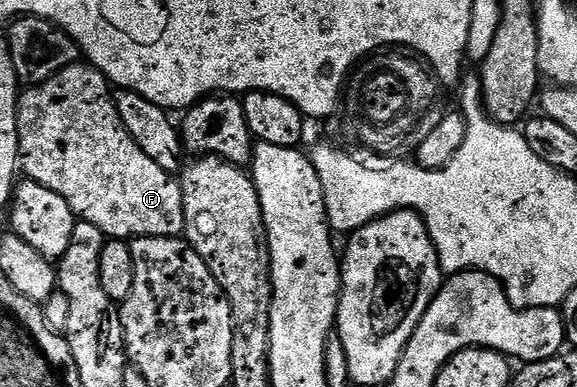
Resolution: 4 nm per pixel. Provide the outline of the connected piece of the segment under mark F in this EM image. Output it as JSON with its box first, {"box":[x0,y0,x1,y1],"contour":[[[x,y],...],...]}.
{"box":[16,64,184,239],"contour":[[[77,64],[58,72],[53,78],[42,84],[27,87],[18,98],[16,135],[20,145],[18,166],[23,177],[50,188],[50,192],[58,192],[58,196],[62,196],[62,200],[66,200],[66,204],[70,204],[70,208],[75,212],[79,221],[94,224],[94,228],[98,228],[109,239],[178,238],[183,235],[184,192],[181,183],[173,175],[167,174],[162,168],[158,168],[158,164],[154,164],[154,160],[150,160],[150,156],[146,156],[146,152],[142,152],[142,148],[138,148],[138,144],[134,144],[130,132],[126,132],[126,128],[122,124],[122,116],[118,116],[113,87],[110,85],[108,77],[101,70],[96,69],[95,66]]]}

